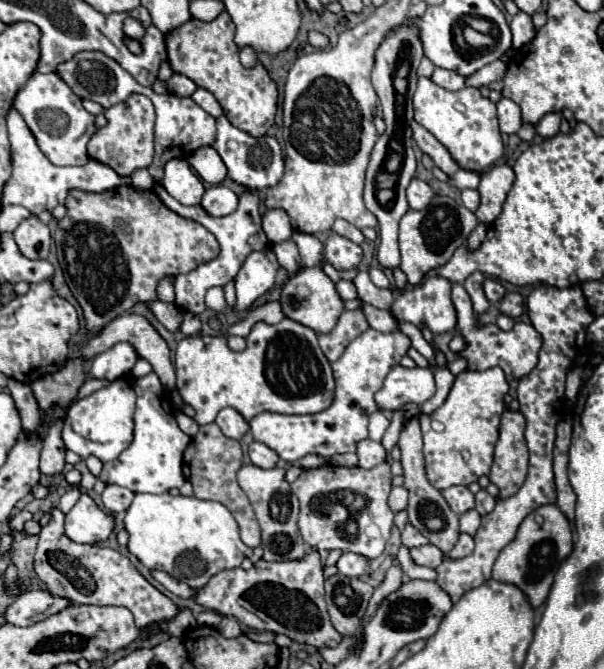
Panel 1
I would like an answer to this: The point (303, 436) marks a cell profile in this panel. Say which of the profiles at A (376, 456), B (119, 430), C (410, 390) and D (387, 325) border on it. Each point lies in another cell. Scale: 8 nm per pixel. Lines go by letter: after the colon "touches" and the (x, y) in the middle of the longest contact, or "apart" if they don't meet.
A: touches (358, 442)
B: apart
C: touches (381, 385)
D: touches (383, 332)

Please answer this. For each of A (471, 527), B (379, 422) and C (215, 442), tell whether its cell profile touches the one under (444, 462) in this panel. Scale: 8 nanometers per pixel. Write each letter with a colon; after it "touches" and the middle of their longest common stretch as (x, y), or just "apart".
A: apart
B: apart
C: apart

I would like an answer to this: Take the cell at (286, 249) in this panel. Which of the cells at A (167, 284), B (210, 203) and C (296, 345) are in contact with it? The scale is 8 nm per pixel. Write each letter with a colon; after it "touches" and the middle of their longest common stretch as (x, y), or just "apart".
A: apart
B: apart
C: apart

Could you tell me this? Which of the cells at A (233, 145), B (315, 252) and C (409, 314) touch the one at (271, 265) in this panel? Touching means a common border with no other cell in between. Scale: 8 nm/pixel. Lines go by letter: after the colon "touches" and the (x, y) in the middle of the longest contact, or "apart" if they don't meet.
A: apart
B: apart
C: apart

